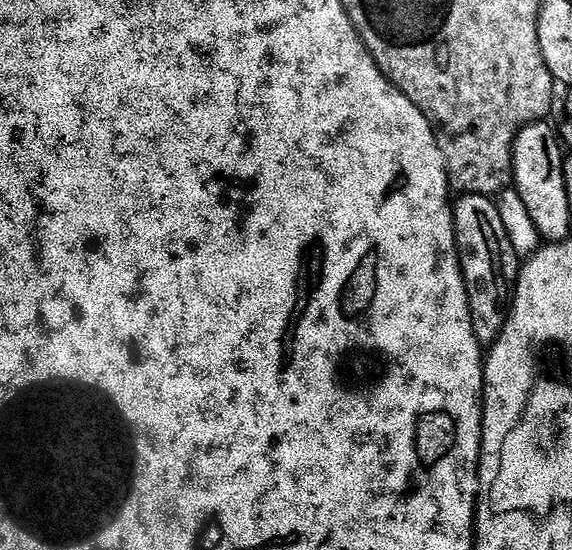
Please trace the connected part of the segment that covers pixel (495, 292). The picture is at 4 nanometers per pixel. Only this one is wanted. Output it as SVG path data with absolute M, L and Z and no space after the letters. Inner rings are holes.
M461 196L461 200L455 201L452 209L452 221L456 227L456 253L468 291L474 338L478 338L481 346L491 346L502 334L504 323L508 321L510 286L515 285L516 278L520 275L522 260L516 255L514 246L510 246L510 234L506 234L506 226L502 226L502 214L496 209L496 200L490 196Z

